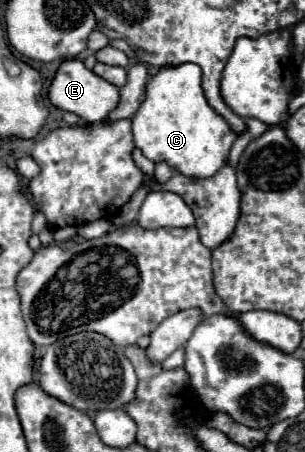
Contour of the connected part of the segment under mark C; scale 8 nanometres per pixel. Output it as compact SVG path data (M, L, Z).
M194 63L164 65L158 69L158 73L154 77L148 79L146 99L140 105L138 113L134 113L134 117L132 117L132 133L134 133L136 147L142 149L142 153L150 161L154 161L154 163L166 161L176 171L180 171L182 175L188 175L188 177L212 177L228 159L230 147L236 139L228 121L222 115L218 115L206 101L204 91L202 91L202 69Z

